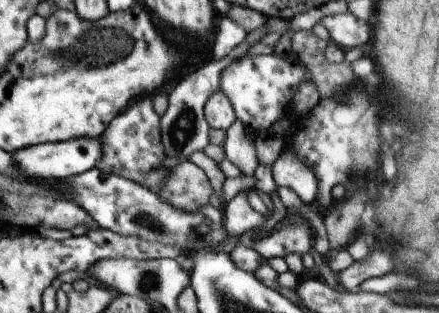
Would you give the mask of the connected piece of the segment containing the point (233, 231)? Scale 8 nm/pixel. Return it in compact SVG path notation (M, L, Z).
M248 190L239 191L225 203L222 226L227 231L228 237L217 245L217 248L223 250L224 253L232 251L244 232L263 227L268 218L249 206L246 199Z

